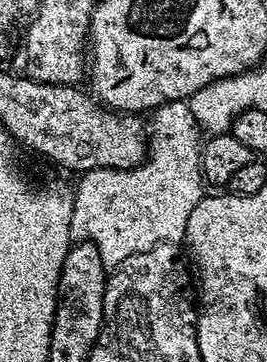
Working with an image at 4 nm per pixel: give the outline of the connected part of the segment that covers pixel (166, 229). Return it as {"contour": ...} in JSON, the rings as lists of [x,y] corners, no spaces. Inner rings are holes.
{"contour":[[[176,99],[164,103],[152,112],[151,138],[147,158],[137,167],[131,169],[107,169],[97,167],[86,171],[75,183],[73,191],[73,212],[69,222],[69,237],[73,241],[93,243],[99,249],[99,257],[106,268],[118,267],[127,257],[135,257],[139,253],[148,253],[160,243],[180,244],[185,237],[187,217],[191,217],[191,209],[199,205],[207,184],[201,177],[201,148],[203,131],[198,126],[188,102]]]}

